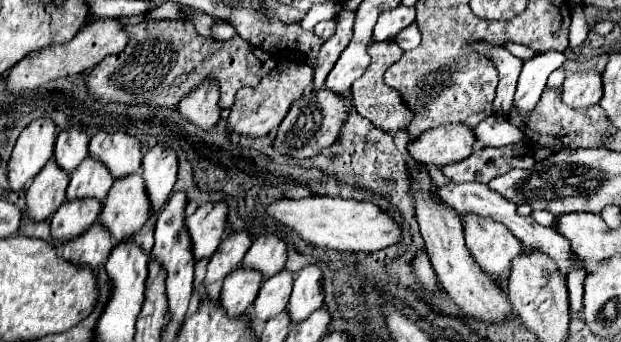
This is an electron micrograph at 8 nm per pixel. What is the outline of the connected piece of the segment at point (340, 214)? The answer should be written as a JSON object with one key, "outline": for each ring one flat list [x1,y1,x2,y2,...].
{"outline":[[304,197,304,199,276,199,264,209,266,215,282,223,284,227,298,233,298,237,312,245,322,249,336,249,336,251,364,251,372,253,378,249,384,249,392,243,398,243,400,229,394,223,390,215,380,211,372,203,360,203,360,201,346,201,338,197]]}

